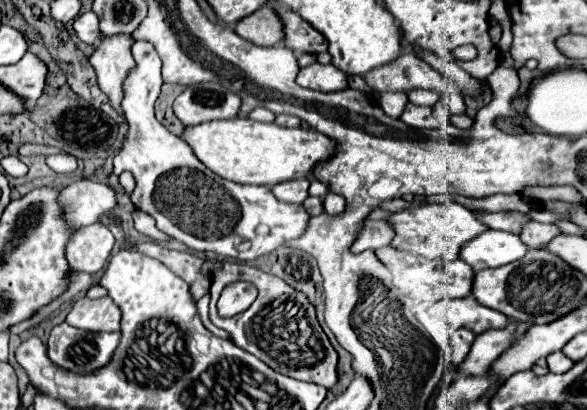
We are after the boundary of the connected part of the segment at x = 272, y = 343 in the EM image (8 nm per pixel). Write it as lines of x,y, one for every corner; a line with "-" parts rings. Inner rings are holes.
223,262
223,270
215,272
211,282
211,310
209,318
215,326
229,332
229,338
235,346
243,348
245,352
257,356
261,362
271,366
273,370
291,376
295,380
303,382
315,382
325,388
333,388
337,382
337,352
329,344
325,332
321,330
313,304
295,288
285,284
281,278
261,272
259,268
253,268
249,264
229,264
-
229,280
247,280
253,282
259,290
259,296
255,304
233,316
233,318
221,318
217,314
217,298
223,290
223,284
229,284

